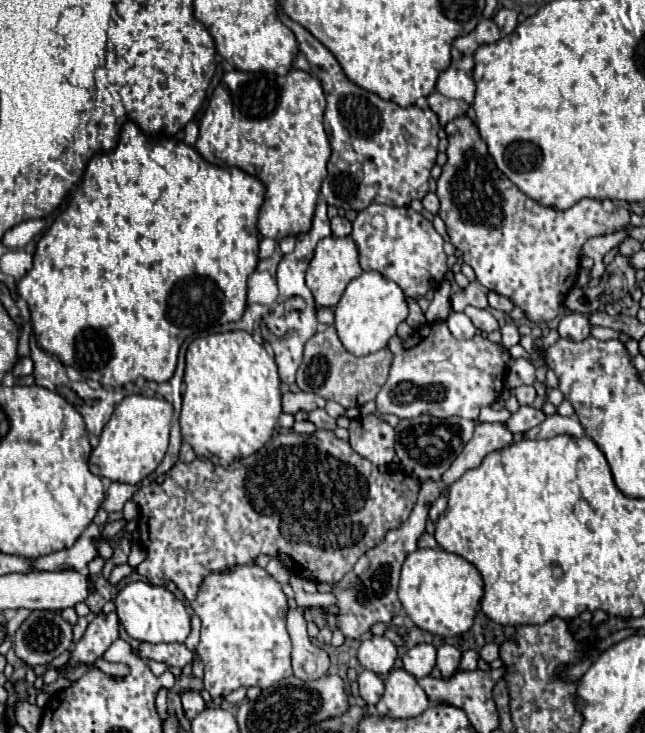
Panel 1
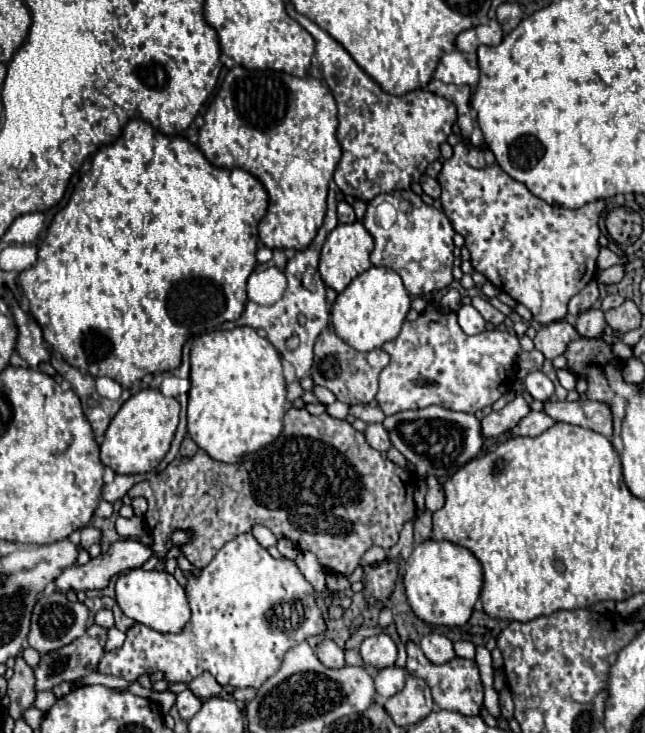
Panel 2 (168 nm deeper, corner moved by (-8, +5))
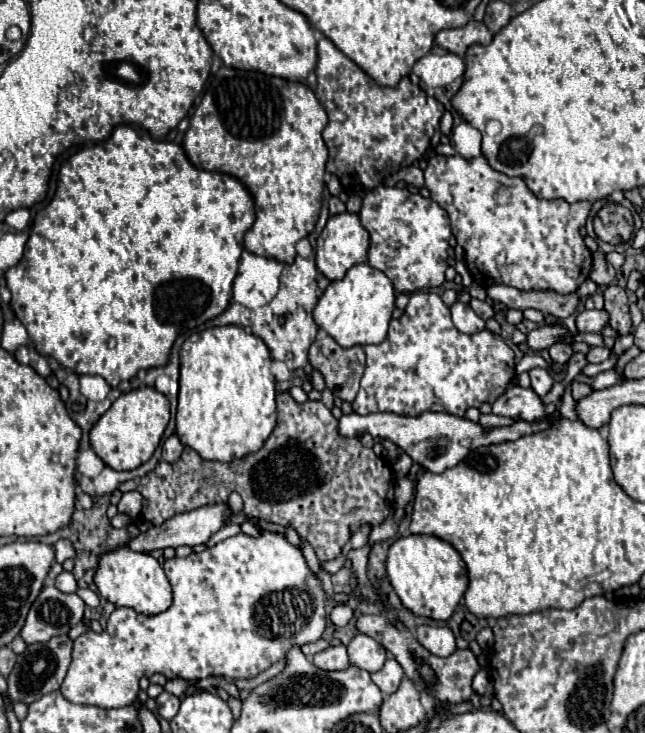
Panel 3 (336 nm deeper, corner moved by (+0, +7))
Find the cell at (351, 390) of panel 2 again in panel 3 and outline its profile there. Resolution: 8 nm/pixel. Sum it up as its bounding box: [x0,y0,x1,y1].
[310,332,366,402]

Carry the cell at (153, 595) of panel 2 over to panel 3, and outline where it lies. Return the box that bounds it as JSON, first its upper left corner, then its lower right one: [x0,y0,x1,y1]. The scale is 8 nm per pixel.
[94,544,172,614]

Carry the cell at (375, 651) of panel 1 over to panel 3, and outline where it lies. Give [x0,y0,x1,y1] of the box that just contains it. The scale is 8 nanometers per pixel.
[348,634,386,672]

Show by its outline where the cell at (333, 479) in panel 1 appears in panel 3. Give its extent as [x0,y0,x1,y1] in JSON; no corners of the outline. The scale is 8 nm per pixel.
[120,390,394,562]

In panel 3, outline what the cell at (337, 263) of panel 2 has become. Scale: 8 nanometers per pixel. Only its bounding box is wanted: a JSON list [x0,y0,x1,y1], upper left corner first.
[316,212,370,280]

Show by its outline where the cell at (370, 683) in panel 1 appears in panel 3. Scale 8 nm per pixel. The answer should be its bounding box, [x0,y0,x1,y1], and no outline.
[372,660,404,694]

